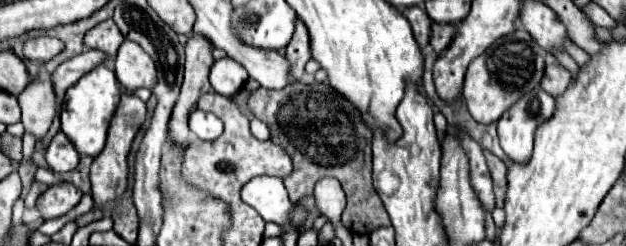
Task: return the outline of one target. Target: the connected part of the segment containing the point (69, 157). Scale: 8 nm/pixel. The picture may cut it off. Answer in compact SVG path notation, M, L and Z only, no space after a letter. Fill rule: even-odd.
M59 131L49 143L45 159L47 159L47 165L51 167L53 173L65 173L65 171L73 171L77 167L79 153L69 143L69 139Z

